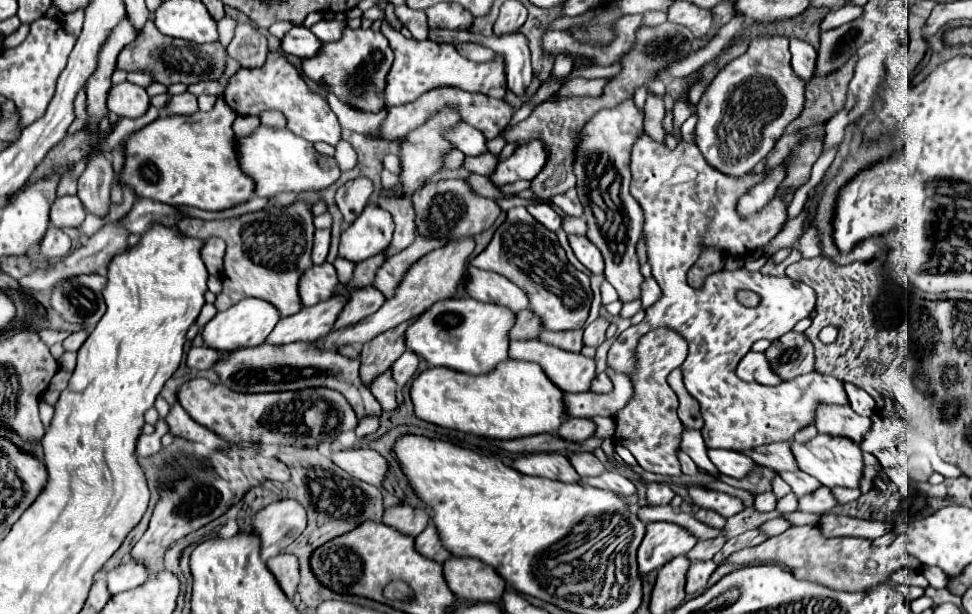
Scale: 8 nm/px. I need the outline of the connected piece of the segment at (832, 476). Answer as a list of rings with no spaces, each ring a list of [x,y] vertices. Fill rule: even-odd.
[[[816,435],[812,441],[804,443],[804,445],[798,445],[798,443],[790,443],[792,447],[792,453],[798,461],[798,467],[816,477],[822,485],[834,489],[834,487],[852,487],[856,489],[860,485],[860,479],[862,479],[862,451],[858,447],[858,443],[850,441],[850,439],[844,439],[844,437],[830,437],[830,435]]]

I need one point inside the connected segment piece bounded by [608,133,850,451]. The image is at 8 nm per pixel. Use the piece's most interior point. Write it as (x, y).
(684, 200)

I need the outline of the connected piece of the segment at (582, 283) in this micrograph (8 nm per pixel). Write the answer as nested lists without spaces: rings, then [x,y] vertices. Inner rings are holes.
[[[524,207],[510,209],[506,221],[496,229],[494,237],[486,245],[486,249],[476,255],[470,265],[478,269],[496,271],[510,281],[514,281],[520,289],[524,289],[530,297],[530,309],[542,317],[544,329],[566,331],[566,329],[582,329],[586,325],[592,289],[590,277],[582,271],[576,271],[568,259],[564,249],[558,243],[554,231],[546,229],[542,223],[534,221]]]

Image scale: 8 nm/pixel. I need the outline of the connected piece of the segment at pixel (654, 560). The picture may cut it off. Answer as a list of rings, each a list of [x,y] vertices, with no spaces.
[[[656,521],[646,525],[644,541],[638,547],[640,573],[646,575],[648,571],[664,567],[670,559],[686,555],[696,545],[696,541],[698,539],[692,533],[676,523]]]

